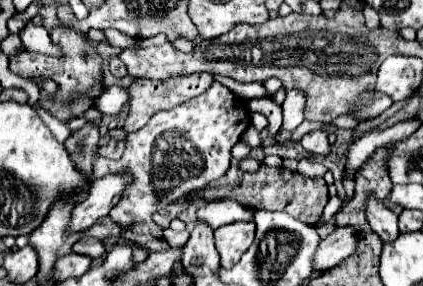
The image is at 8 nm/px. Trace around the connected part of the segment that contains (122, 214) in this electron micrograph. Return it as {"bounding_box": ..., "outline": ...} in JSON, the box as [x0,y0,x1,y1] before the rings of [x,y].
{"bounding_box":[93,82,247,240],"outline":[[[219,82],[193,100],[187,100],[171,110],[157,112],[141,130],[127,134],[125,152],[119,160],[99,156],[93,162],[93,174],[131,170],[135,178],[133,186],[125,190],[119,204],[111,208],[109,218],[131,234],[151,234],[153,238],[163,240],[165,228],[155,224],[153,214],[165,206],[177,204],[177,200],[189,196],[189,192],[221,178],[229,168],[231,148],[239,142],[247,126],[247,102],[237,100],[237,96]]]}

